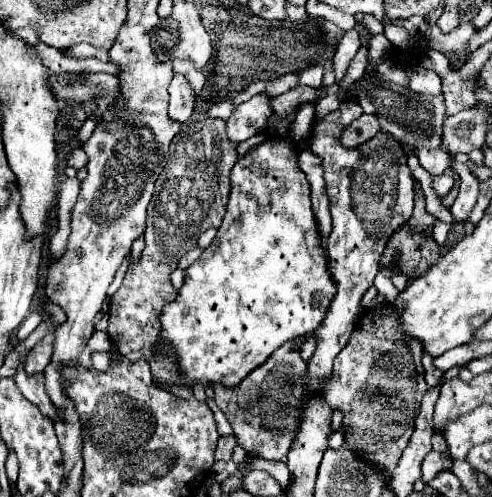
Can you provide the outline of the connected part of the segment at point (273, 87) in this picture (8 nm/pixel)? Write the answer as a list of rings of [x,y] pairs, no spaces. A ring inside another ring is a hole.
[[[284,75],[284,77],[278,77],[278,79],[274,79],[274,81],[270,81],[270,83],[266,83],[266,89],[264,89],[264,93],[266,95],[282,95],[282,93],[286,93],[286,91],[290,91],[292,87],[296,87],[296,83],[298,83],[298,75]]]

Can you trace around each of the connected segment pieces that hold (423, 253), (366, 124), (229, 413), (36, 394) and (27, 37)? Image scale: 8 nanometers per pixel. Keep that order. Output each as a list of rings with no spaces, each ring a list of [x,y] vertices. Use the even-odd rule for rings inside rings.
[[[398,229],[396,231],[396,235],[394,235],[394,239],[390,239],[390,243],[388,243],[388,247],[386,247],[386,251],[384,251],[384,255],[382,255],[382,261],[380,261],[380,269],[388,269],[390,267],[390,259],[392,259],[392,251],[394,249],[400,249],[400,253],[402,253],[402,257],[400,257],[400,263],[394,267],[394,271],[396,273],[404,273],[404,275],[408,275],[410,279],[414,279],[414,277],[418,277],[418,275],[422,275],[430,265],[434,265],[436,261],[438,261],[438,257],[440,257],[440,247],[438,245],[434,245],[434,241],[432,241],[432,245],[430,245],[430,239],[428,237],[422,237],[420,233],[410,233],[410,231],[406,231],[406,229]]]
[[[362,115],[360,119],[352,121],[342,131],[342,145],[346,145],[346,149],[348,147],[354,149],[354,145],[362,145],[364,141],[370,141],[378,133],[382,133],[382,129],[380,129],[376,117],[374,115]]]
[[[288,341],[280,349],[276,349],[264,365],[256,367],[246,377],[246,381],[240,383],[238,389],[226,389],[222,385],[216,385],[214,387],[214,401],[222,409],[226,419],[230,421],[236,439],[240,441],[240,445],[246,451],[258,449],[260,457],[270,459],[270,461],[282,461],[286,457],[286,453],[290,451],[290,443],[292,443],[294,433],[300,423],[300,411],[302,411],[304,397],[306,397],[304,387],[302,387],[304,379],[306,379],[306,361],[302,361],[302,357],[300,357],[300,345],[298,345],[298,341]],[[294,379],[298,379],[300,385],[294,385]]]
[[[20,365],[16,375],[14,375],[14,381],[18,385],[18,389],[22,391],[22,395],[38,405],[38,409],[42,409],[42,413],[46,413],[46,417],[50,417],[54,421],[54,417],[58,417],[58,409],[54,409],[48,393],[46,393],[46,387],[44,387],[44,375],[26,375],[24,373],[24,367]]]
[[[34,25],[17,29],[13,33],[24,39],[30,45],[37,45],[40,43],[40,39],[38,39],[38,31],[34,29]]]

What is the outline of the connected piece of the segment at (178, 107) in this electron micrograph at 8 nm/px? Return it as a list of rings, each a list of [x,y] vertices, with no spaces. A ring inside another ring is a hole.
[[[174,75],[168,93],[170,93],[170,107],[168,107],[170,119],[178,123],[186,123],[194,111],[194,99],[196,99],[196,93],[192,91],[186,77]]]

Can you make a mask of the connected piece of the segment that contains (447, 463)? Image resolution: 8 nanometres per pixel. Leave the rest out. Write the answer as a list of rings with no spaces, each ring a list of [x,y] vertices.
[[[430,451],[424,457],[424,461],[422,461],[422,481],[430,481],[430,479],[434,479],[438,475],[438,471],[450,469],[450,467],[452,467],[452,461],[450,459],[442,457],[436,451]]]

